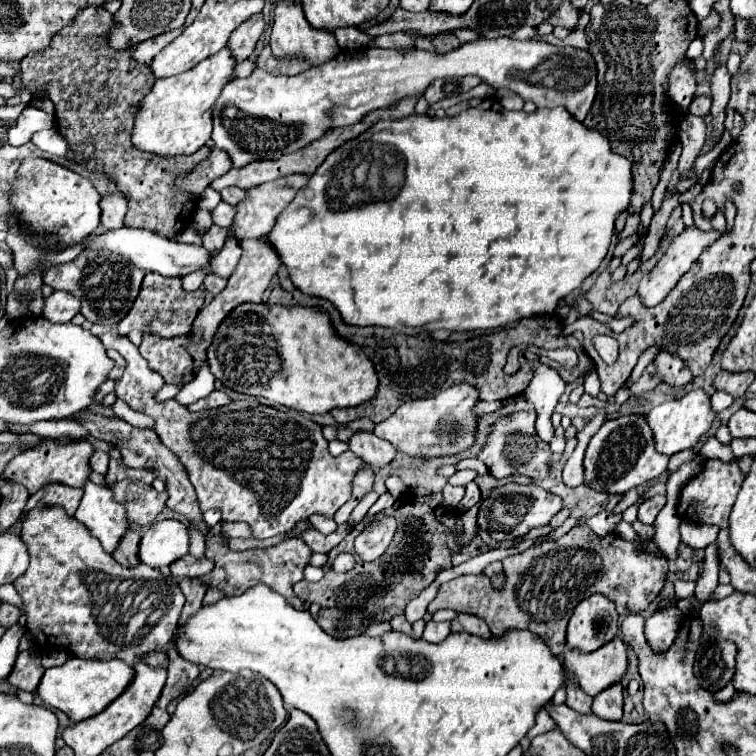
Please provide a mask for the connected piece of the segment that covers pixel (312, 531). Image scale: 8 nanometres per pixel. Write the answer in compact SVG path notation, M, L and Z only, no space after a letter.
M312 524L304 530L304 532L300 532L298 534L298 538L302 538L306 544L308 544L308 548L312 550L312 552L322 552L322 554L328 554L344 536L348 534L348 526L346 524L342 524L342 526L338 526L338 530L336 532L332 532L332 534L328 534L328 536L324 536L324 534L320 534Z

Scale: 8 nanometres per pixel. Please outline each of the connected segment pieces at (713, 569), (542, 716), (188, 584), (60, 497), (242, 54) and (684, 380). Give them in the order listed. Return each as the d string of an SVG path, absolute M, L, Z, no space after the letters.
M710 544L706 548L706 556L704 556L704 570L702 570L700 578L696 580L694 596L700 602L704 602L704 600L708 600L708 596L714 592L716 586L718 586L718 554L716 554L716 544Z
M538 710L538 714L536 714L536 724L534 724L534 728L528 730L526 736L529 739L532 739L536 734L544 734L544 732L548 732L550 728L556 728L556 724L554 724L552 718L546 714L546 710Z
M184 578L180 582L180 588L182 588L184 596L186 596L186 604L184 604L182 616L180 616L180 624L182 624L184 620L188 620L192 614L196 614L202 608L202 598L204 598L204 594L208 590L208 584L204 584L198 578Z
M48 484L28 498L20 520L36 506L60 506L66 510L68 516L74 516L80 500L82 500L82 488L70 488L64 484Z
M256 14L250 20L246 20L242 26L238 26L236 32L232 32L226 46L230 48L232 58L236 62L242 62L242 60L250 58L250 54L254 52L264 28L266 28L266 24L264 24L262 14Z
M660 352L654 360L654 366L656 366L656 372L660 374L660 378L670 386L684 386L692 380L688 366L676 354Z

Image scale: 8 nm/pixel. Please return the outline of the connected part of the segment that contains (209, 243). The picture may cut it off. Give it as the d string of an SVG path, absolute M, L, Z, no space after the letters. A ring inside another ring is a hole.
M210 226L210 230L202 236L202 244L206 250L212 250L212 252L218 252L224 242L228 238L228 228L220 228L220 226Z

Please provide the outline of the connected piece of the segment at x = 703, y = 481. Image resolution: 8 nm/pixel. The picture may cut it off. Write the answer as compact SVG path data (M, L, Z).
M708 460L704 466L704 472L692 478L682 490L682 500L678 506L680 518L684 522L702 522L702 524L714 524L718 528L728 528L728 516L740 492L742 482L744 482L744 476L738 468L738 460L732 460L728 464L720 460Z

